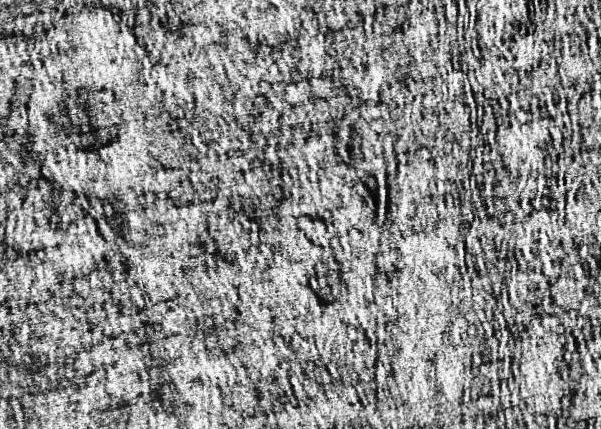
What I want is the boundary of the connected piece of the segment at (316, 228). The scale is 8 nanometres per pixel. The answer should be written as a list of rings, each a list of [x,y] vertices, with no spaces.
[[[300,214],[298,228],[318,246],[328,246],[332,238],[332,224],[328,220],[316,218],[314,214]]]

